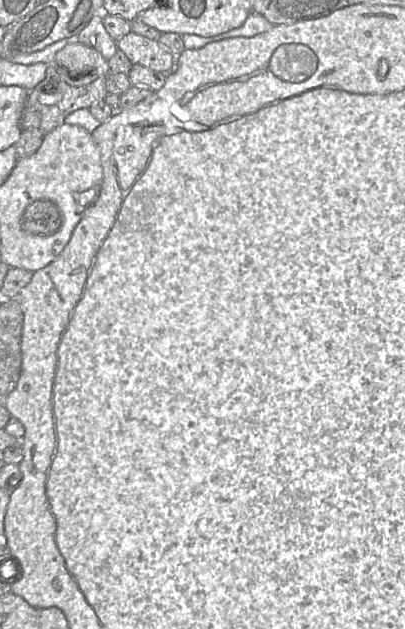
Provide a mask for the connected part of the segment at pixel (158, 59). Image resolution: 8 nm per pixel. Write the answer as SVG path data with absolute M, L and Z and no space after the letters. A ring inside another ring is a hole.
M132 31L117 41L117 47L133 65L142 65L164 74L171 71L176 63L176 55L158 41Z

